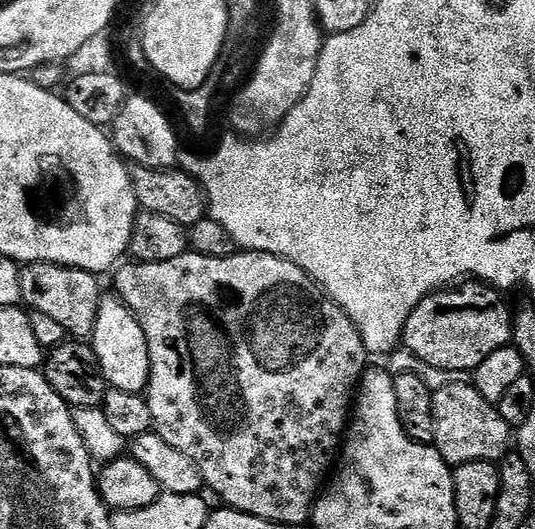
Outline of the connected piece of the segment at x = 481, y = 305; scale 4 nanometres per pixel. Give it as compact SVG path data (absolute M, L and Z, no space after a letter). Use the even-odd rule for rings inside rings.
M461 282L425 296L405 323L403 348L429 368L472 373L494 350L510 347L513 312L498 289L484 282Z

